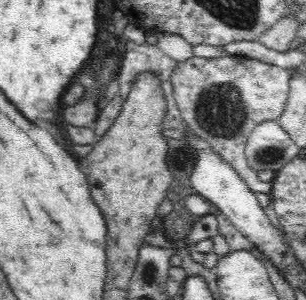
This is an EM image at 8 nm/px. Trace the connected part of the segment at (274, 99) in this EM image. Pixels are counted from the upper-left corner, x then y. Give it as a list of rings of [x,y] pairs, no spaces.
[[[193,54],[178,63],[171,74],[170,86],[179,115],[190,132],[228,161],[249,189],[262,192],[267,182],[261,182],[257,170],[245,165],[242,143],[258,121],[273,120],[278,114],[286,88],[285,69],[239,55],[207,59]]]

